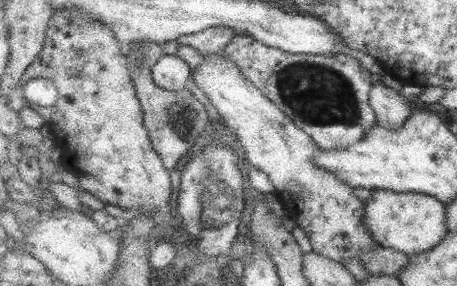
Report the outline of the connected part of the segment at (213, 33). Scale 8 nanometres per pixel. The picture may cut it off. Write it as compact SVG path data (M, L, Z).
M210 27L206 31L200 33L192 33L192 35L182 35L176 39L179 45L187 45L200 54L220 54L228 47L228 44L238 35L234 28L229 27Z

